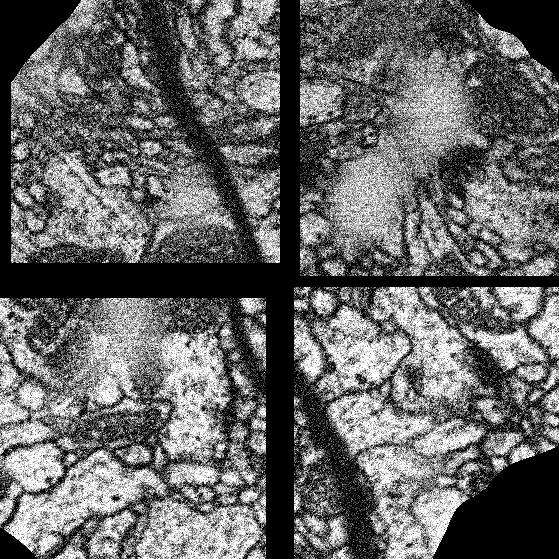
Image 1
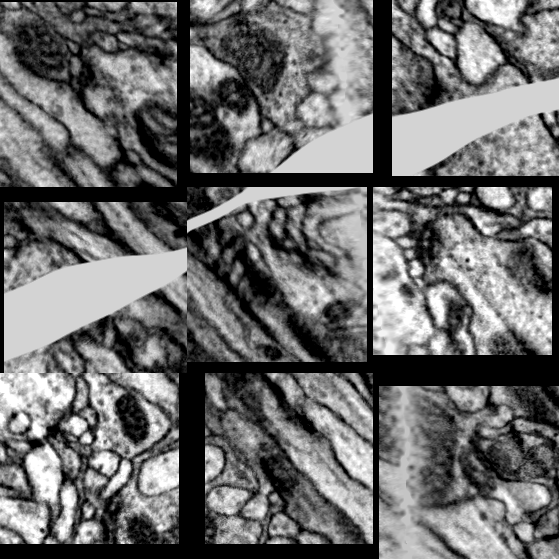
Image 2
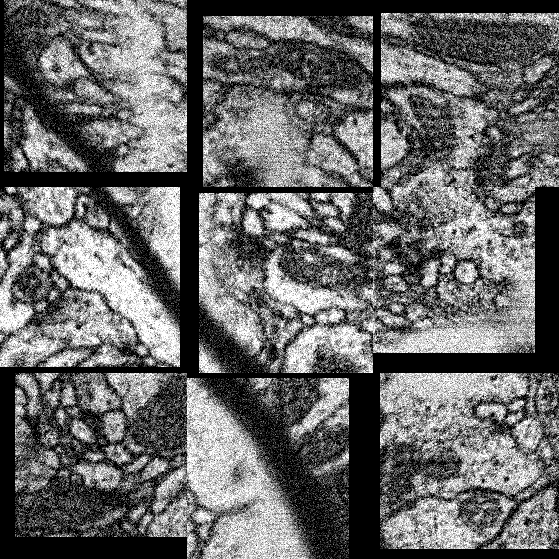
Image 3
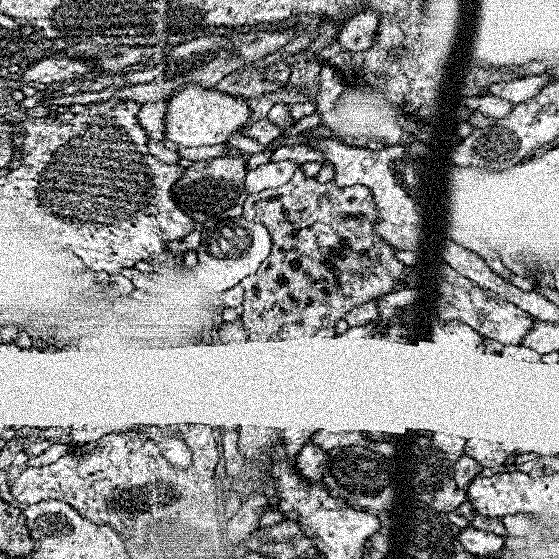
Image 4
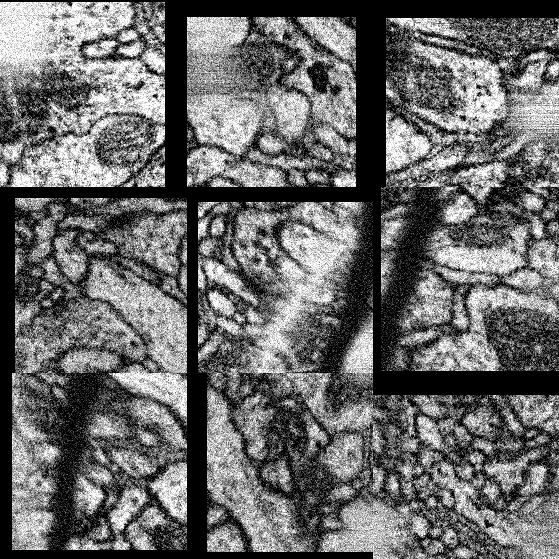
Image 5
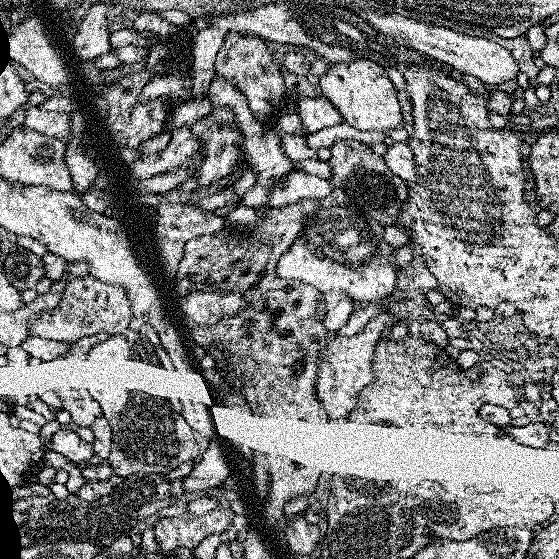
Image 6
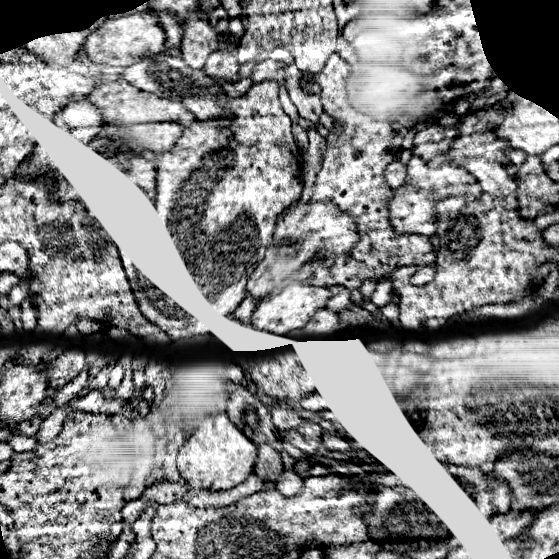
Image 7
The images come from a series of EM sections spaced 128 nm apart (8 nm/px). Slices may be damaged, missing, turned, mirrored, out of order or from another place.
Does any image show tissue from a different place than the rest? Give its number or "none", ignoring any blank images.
2

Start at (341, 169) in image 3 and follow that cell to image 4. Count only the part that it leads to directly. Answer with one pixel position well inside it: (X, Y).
(262, 131)

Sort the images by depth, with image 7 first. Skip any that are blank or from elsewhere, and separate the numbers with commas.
7, 1, 5, 3, 6, 4

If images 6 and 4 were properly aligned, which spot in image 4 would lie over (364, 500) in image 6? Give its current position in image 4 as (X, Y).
(183, 505)

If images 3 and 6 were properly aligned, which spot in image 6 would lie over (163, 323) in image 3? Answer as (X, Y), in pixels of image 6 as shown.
(150, 305)

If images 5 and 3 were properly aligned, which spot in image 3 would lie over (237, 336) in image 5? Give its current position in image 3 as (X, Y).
(50, 467)

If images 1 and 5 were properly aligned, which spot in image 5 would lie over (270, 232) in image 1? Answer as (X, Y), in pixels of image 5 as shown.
(461, 241)

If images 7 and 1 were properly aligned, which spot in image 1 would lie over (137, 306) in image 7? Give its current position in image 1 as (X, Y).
(168, 226)

